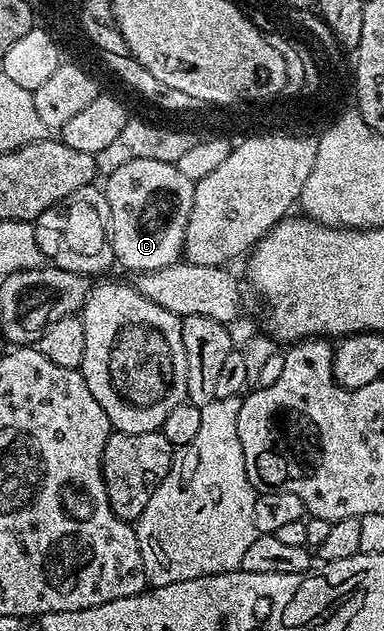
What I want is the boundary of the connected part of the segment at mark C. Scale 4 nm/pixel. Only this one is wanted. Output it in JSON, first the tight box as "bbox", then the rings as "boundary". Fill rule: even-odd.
{"bbox":[103,161,194,273],"boundary":[[[127,161],[103,183],[109,206],[111,251],[129,273],[154,271],[178,262],[185,246],[185,226],[191,217],[194,180],[183,177],[176,163]]]}

